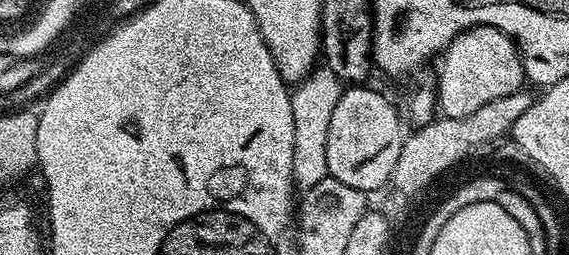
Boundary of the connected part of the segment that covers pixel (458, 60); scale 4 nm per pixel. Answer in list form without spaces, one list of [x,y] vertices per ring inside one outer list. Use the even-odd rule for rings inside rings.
[[[473,26],[455,36],[455,40],[445,47],[440,62],[435,93],[440,113],[446,118],[471,116],[479,112],[483,104],[491,104],[491,100],[499,100],[499,96],[522,89],[526,81],[525,67],[513,39],[493,26]]]

